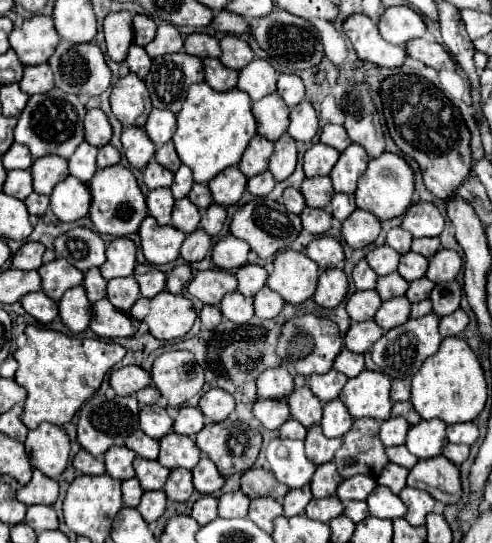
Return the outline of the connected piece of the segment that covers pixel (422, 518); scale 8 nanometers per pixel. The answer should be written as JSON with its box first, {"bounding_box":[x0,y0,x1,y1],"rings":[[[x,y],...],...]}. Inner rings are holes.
{"bounding_box":[400,488,436,526],"rings":[[[404,488],[400,494],[402,502],[408,506],[408,512],[406,512],[406,520],[412,524],[412,526],[424,526],[426,522],[426,514],[430,514],[434,510],[434,504],[436,500],[422,492],[422,490],[416,490],[416,488]]]}

